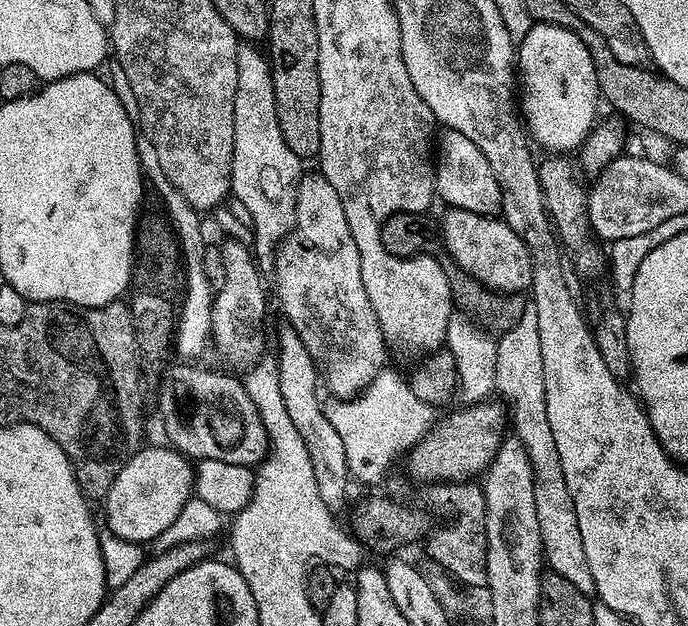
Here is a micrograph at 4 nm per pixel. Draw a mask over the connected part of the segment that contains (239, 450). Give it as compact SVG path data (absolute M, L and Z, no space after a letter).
M173 363L165 371L159 385L160 424L168 435L167 443L181 455L193 461L213 460L231 464L256 466L268 455L268 435L260 421L258 410L249 398L243 383L232 376L223 376L220 372L207 372L204 368L195 368L195 363Z

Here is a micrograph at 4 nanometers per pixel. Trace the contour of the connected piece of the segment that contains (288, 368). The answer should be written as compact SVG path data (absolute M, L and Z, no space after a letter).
M281 323L280 333L276 336L276 369L278 370L278 390L282 392L282 402L286 404L286 414L290 414L290 422L302 434L302 442L306 442L306 454L310 454L310 466L314 466L314 482L318 482L318 490L322 494L322 502L330 510L336 510L344 504L344 491L350 485L350 473L346 462L346 450L342 447L342 438L338 438L338 430L330 426L330 420L324 413L324 404L319 400L320 392L316 389L318 385L318 373L316 365L310 358L310 350L306 350L306 342L298 338L298 330L290 323Z

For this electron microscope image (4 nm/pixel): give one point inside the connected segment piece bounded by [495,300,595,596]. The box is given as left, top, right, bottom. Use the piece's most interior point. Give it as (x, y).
(518, 358)

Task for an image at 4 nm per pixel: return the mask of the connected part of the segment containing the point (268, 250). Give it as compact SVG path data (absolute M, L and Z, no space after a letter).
M240 46L236 49L238 58L238 86L234 94L234 154L232 155L232 187L231 195L246 210L252 219L251 227L256 228L256 244L254 255L261 269L271 269L274 264L276 249L281 240L292 229L296 221L296 185L300 183L302 175L302 161L299 156L286 146L282 138L282 130L278 130L278 118L274 106L274 86L269 61L265 53L256 46Z

